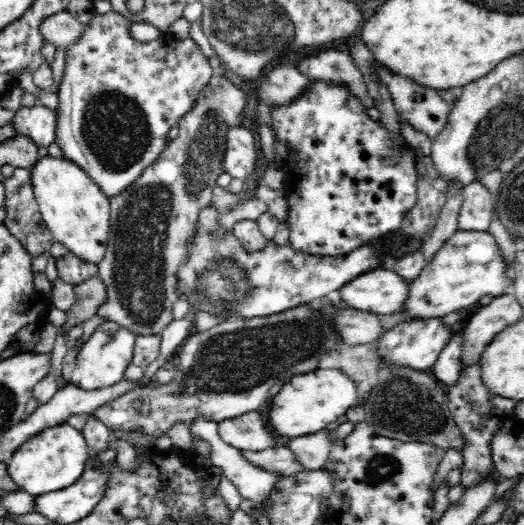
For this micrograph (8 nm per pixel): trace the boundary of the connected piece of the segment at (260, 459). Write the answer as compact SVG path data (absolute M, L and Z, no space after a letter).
M284 445L267 448L263 452L243 450L243 455L249 461L253 461L255 465L259 465L283 476L293 476L295 474L301 474L301 472L310 471L303 463L299 463L299 457L295 457L295 453Z

